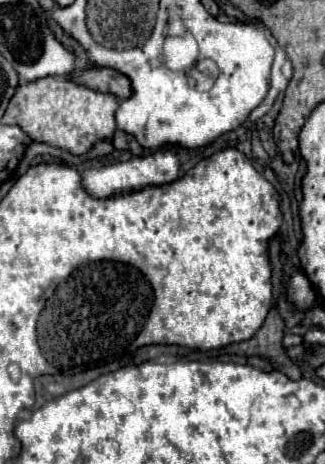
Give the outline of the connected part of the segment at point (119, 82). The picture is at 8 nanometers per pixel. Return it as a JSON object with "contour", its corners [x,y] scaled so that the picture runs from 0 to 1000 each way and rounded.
{"contour":[[[311,144],[311,149],[268,149],[268,153],[243,153],[225,162],[225,175],[255,179],[292,196],[317,196],[317,200],[348,200],[366,213],[397,213],[403,196],[403,175],[391,162],[335,149],[335,144]]]}

